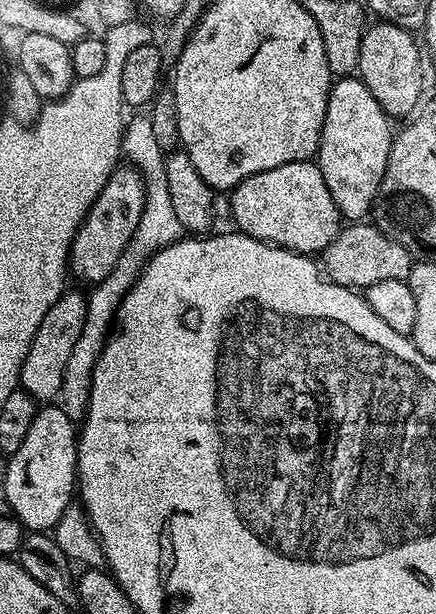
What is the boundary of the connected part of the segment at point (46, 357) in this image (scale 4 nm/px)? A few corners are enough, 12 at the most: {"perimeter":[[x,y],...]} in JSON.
{"perimeter":[[67,290],[41,318],[19,375],[36,402],[58,397],[85,326]]}

